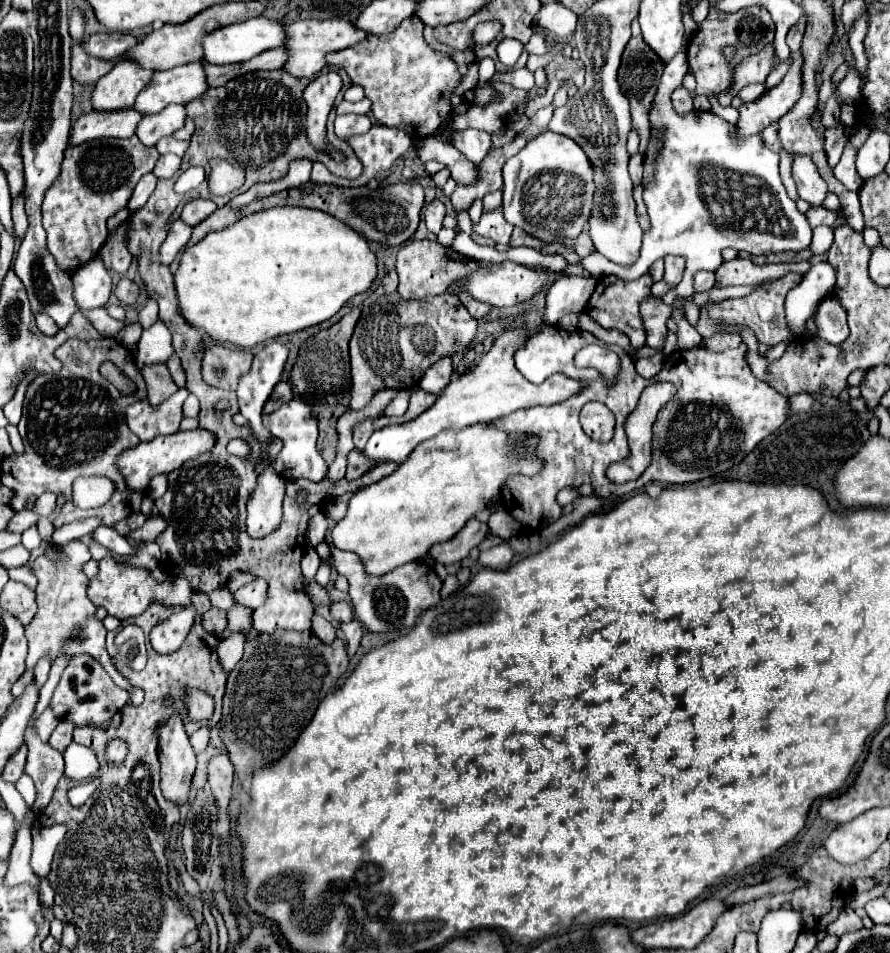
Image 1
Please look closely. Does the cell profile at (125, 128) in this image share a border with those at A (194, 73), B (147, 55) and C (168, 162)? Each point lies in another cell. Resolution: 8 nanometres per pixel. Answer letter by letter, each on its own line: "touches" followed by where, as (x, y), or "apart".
A: touches (137, 110)
B: apart
C: apart

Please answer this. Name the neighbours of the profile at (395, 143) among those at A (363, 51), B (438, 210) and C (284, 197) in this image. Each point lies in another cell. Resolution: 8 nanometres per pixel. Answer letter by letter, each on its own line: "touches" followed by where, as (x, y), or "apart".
A: touches (396, 127)
B: apart
C: touches (336, 184)

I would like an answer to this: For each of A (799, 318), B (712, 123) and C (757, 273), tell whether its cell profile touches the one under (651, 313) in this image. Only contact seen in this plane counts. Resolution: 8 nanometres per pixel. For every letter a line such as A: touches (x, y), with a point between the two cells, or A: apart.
A: apart
B: touches (666, 303)
C: apart

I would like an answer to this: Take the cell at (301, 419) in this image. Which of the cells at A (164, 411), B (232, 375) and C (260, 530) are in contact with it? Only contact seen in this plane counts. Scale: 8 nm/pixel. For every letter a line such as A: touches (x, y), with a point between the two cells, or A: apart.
A: apart
B: apart
C: touches (277, 456)

